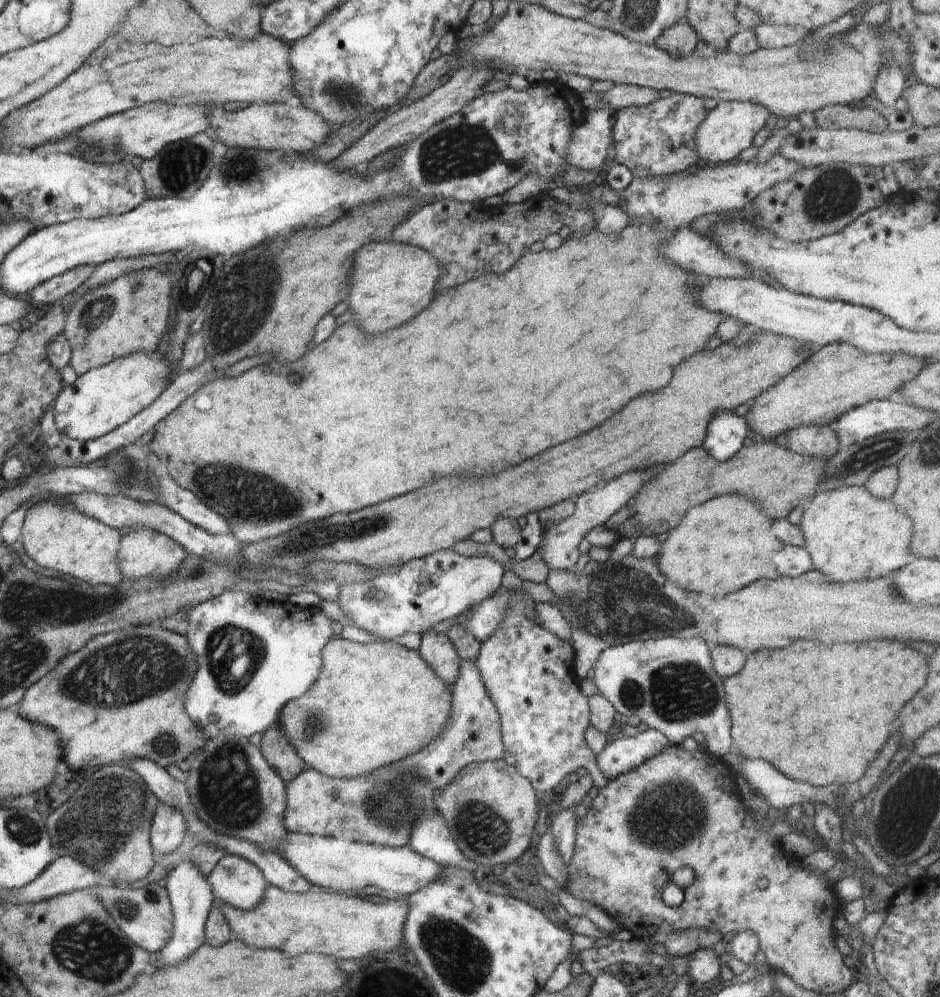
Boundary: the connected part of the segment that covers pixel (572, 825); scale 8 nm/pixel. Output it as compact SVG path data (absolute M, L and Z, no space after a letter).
M576 807L566 808L561 810L559 814L556 814L550 829L554 834L555 846L558 848L558 853L561 856L561 860L568 864L571 861L574 844L576 840Z

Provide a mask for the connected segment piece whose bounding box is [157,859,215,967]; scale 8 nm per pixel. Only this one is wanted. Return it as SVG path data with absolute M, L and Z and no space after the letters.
M191 859L184 860L178 866L169 869L165 889L169 896L174 922L170 940L160 951L157 967L176 966L206 943L205 924L215 899L207 875L200 872L200 868Z

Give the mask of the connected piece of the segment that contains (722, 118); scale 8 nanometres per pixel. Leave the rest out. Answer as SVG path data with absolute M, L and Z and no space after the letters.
M719 100L696 130L696 150L700 160L711 162L711 166L737 161L738 154L753 143L755 134L765 126L770 115L766 108L752 101Z

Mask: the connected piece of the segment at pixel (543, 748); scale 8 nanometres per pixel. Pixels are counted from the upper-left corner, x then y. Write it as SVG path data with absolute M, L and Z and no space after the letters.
M522 590L512 592L504 620L496 632L481 643L476 666L499 712L504 760L516 768L520 776L527 778L536 792L548 792L566 782L569 774L578 768L594 768L597 757L585 740L585 732L591 724L589 698L582 693L583 682L576 674L570 644L528 619L525 607Z

